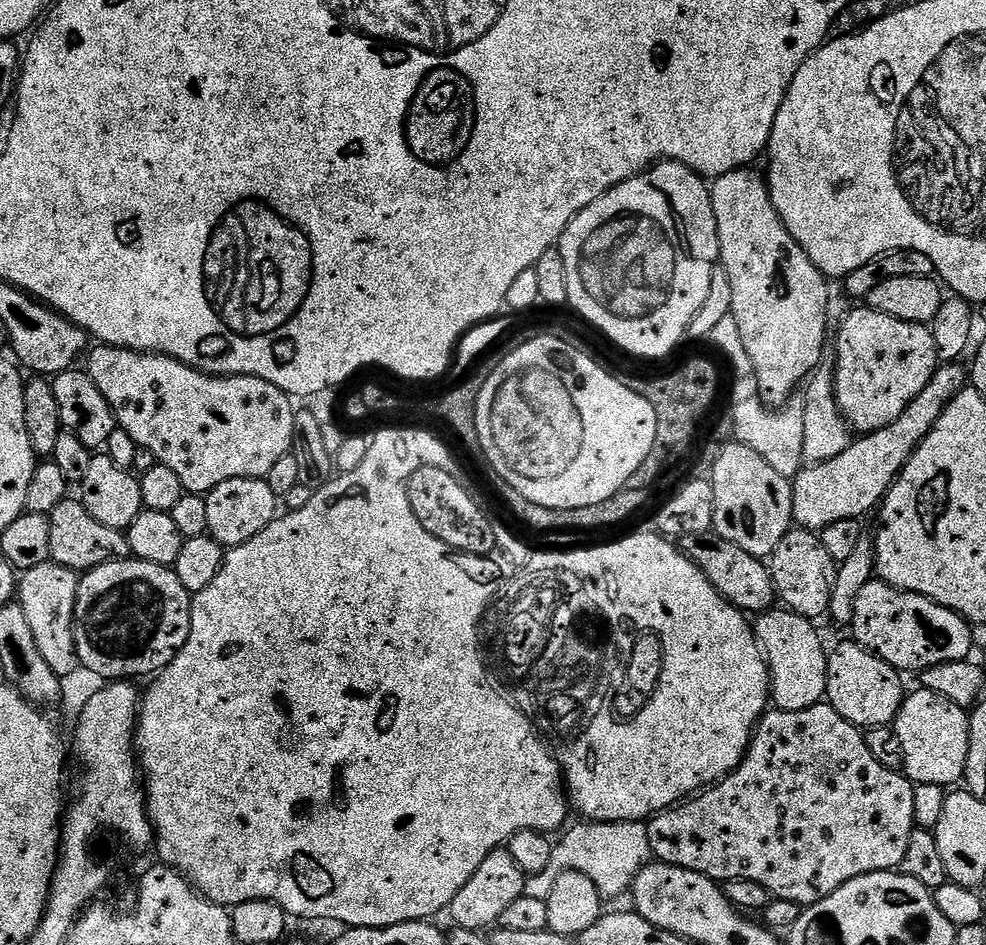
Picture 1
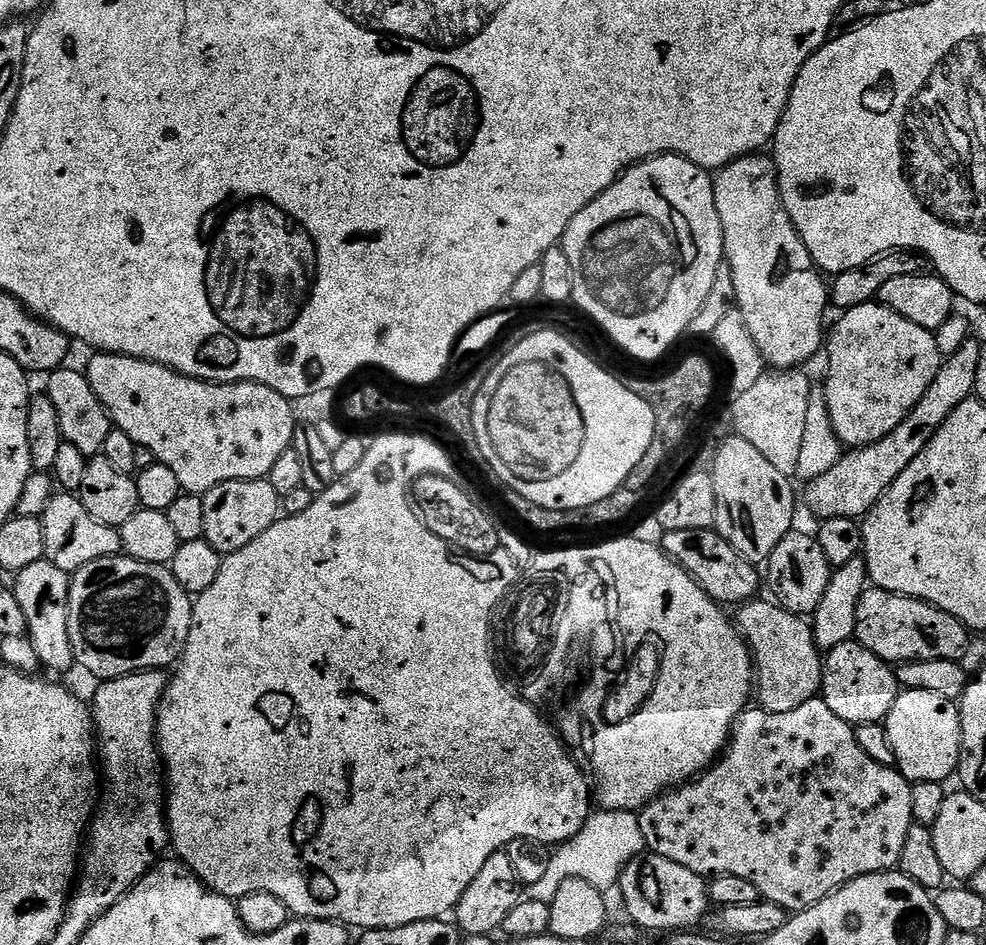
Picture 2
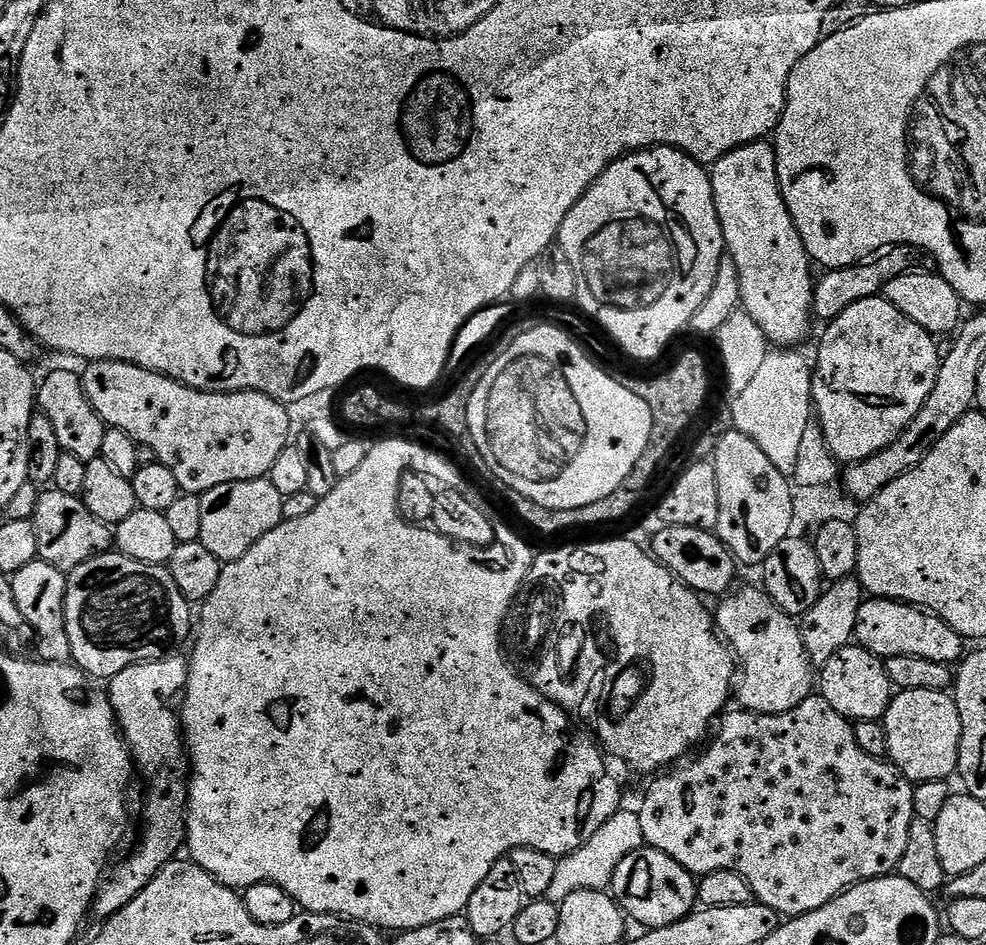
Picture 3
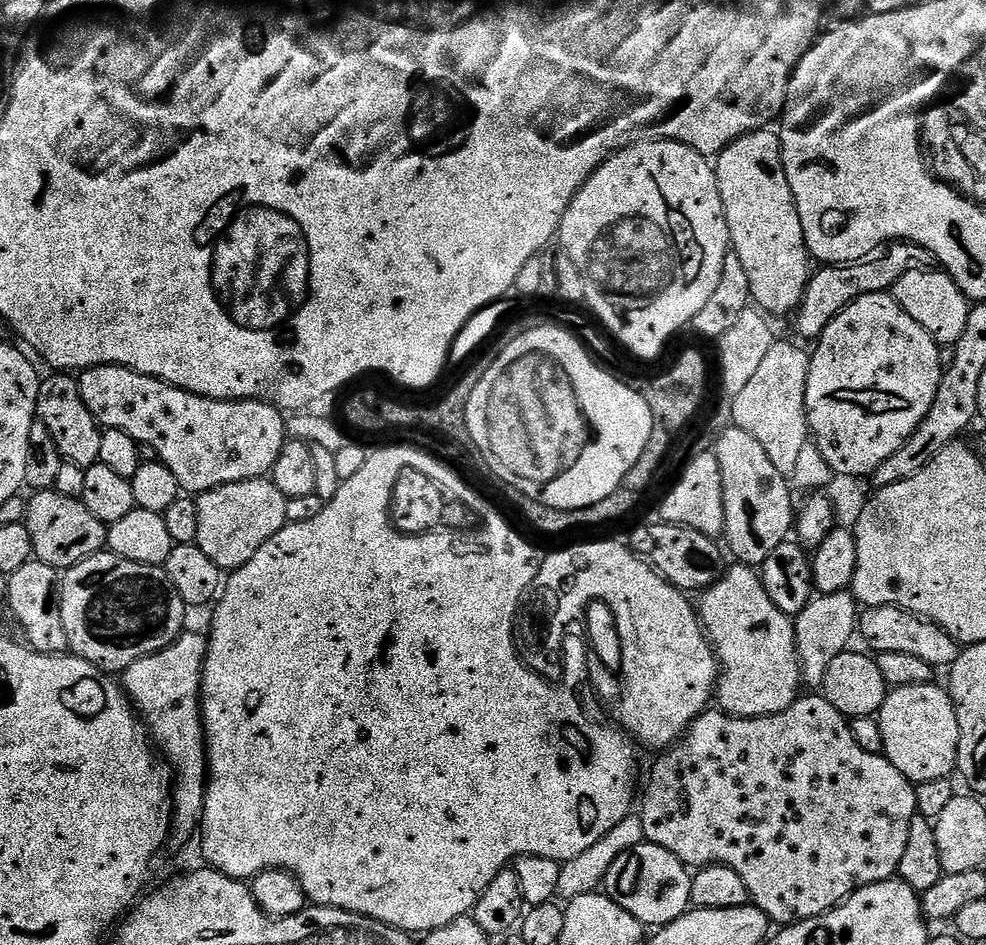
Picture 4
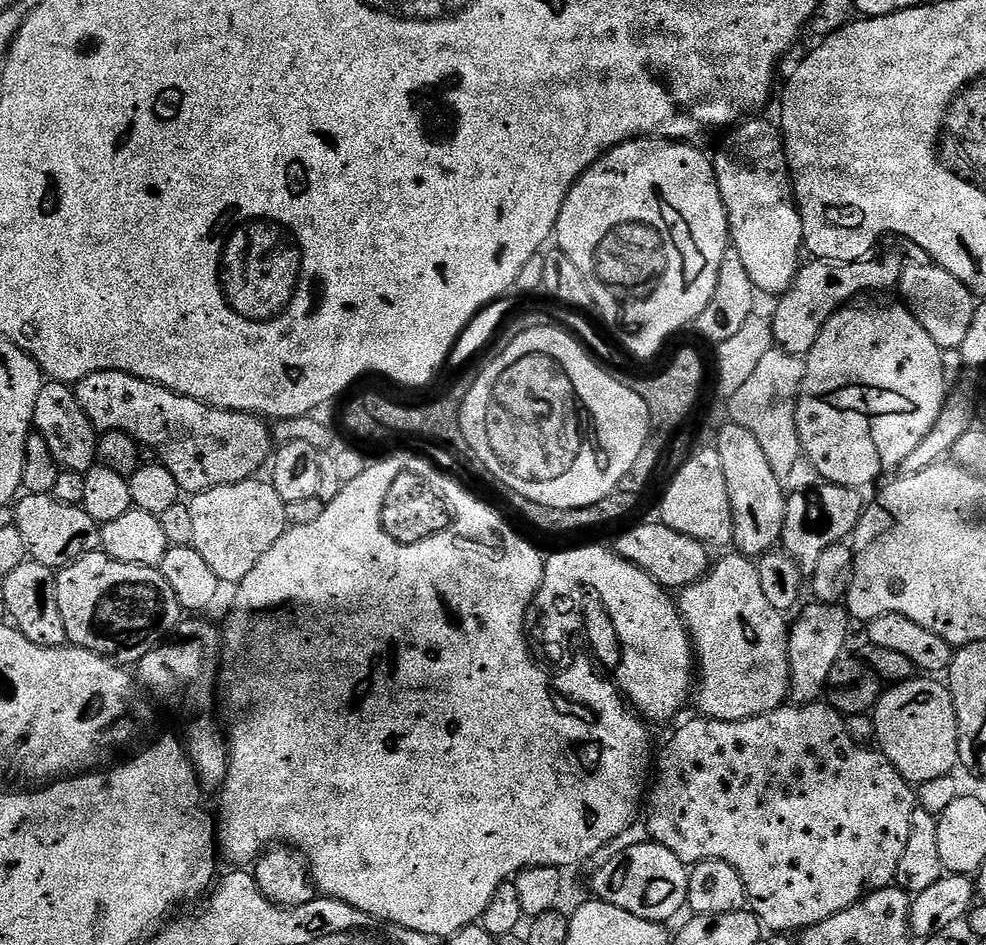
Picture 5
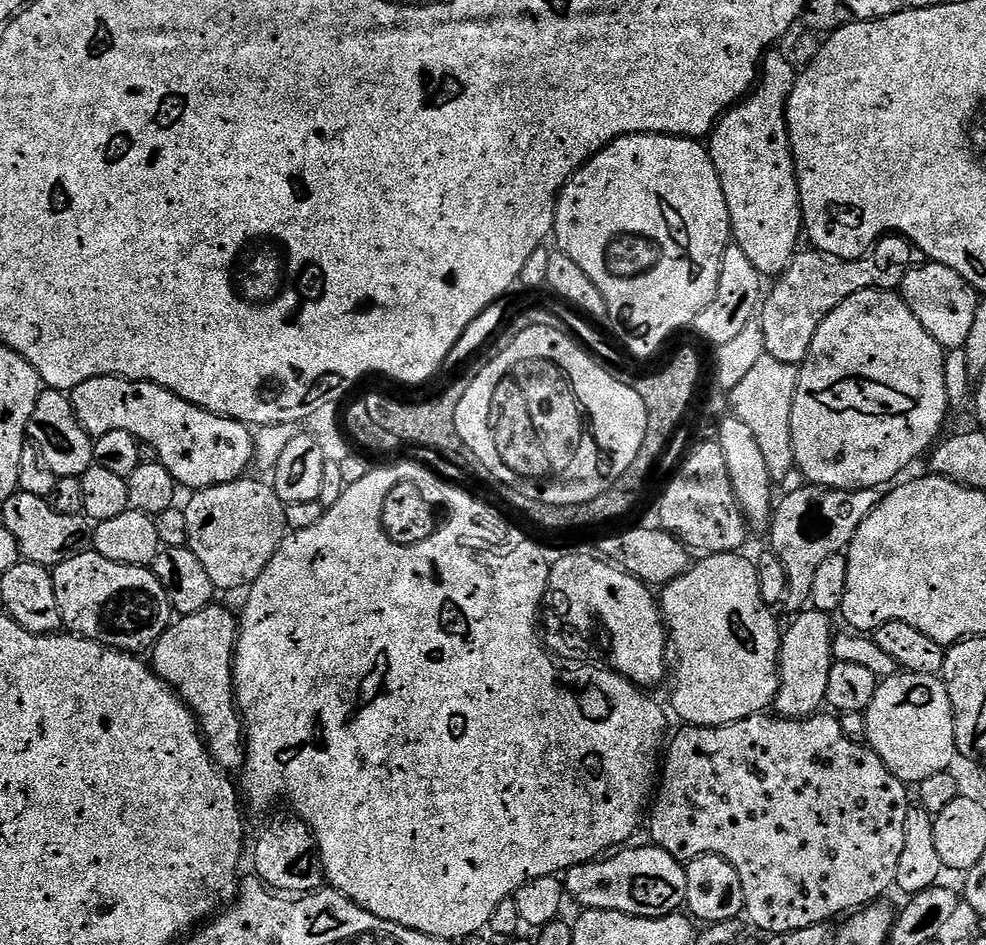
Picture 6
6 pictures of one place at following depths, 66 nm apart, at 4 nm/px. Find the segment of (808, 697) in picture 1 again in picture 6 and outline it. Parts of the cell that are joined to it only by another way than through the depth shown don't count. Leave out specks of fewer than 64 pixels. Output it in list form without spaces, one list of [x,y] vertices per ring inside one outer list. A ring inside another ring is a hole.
[[[714,552],[708,555],[705,555],[703,558],[700,558],[700,561],[693,563],[691,567],[689,567],[687,572],[683,572],[678,578],[674,578],[674,582],[670,582],[669,584],[663,585],[662,591],[664,593],[659,593],[658,596],[658,603],[660,606],[660,610],[662,613],[662,619],[666,625],[666,631],[670,637],[670,648],[671,651],[674,653],[674,660],[676,656],[676,681],[672,684],[672,708],[671,711],[675,713],[677,712],[678,715],[684,719],[683,723],[685,725],[691,726],[693,728],[717,728],[718,726],[726,726],[727,724],[733,724],[734,722],[742,722],[746,718],[750,718],[751,716],[758,716],[764,713],[767,713],[769,709],[775,705],[776,702],[776,695],[778,694],[778,686],[780,685],[780,638],[782,635],[782,624],[779,624],[776,621],[776,616],[774,613],[774,608],[768,605],[766,602],[763,601],[762,593],[759,589],[759,570],[757,565],[753,563],[752,560],[748,561],[744,554],[740,552]]]

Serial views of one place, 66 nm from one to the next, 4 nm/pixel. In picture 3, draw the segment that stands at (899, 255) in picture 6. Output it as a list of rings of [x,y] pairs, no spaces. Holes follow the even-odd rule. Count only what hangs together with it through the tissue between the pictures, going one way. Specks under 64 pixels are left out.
[[[898,244],[863,260],[861,264],[825,271],[824,277],[821,280],[819,277],[815,281],[812,293],[812,311],[815,319],[817,321],[824,320],[823,322],[836,320],[838,314],[842,314],[842,310],[854,306],[854,302],[862,302],[871,296],[881,295],[885,286],[894,282],[894,278],[898,278],[907,272],[917,271],[923,265],[920,264],[923,260],[926,260],[926,256],[920,249],[909,244]]]

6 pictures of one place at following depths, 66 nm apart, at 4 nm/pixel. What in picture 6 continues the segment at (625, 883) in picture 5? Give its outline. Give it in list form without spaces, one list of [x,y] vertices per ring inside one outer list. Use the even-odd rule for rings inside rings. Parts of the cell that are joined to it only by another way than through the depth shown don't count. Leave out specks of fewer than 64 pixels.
[[[625,847],[607,858],[597,858],[591,864],[575,864],[568,869],[563,881],[567,895],[571,899],[573,896],[581,904],[581,909],[597,908],[657,920],[660,916],[679,913],[685,907],[684,870],[685,865],[681,861],[666,854],[666,850],[661,848]]]

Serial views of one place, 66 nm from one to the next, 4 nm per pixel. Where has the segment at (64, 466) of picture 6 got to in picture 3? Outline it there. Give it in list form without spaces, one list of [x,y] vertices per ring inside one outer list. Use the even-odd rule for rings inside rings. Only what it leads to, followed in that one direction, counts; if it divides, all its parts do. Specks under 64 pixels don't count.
[[[56,368],[45,380],[38,384],[36,402],[39,411],[54,425],[54,434],[58,437],[61,452],[74,454],[74,458],[82,458],[85,462],[100,459],[102,438],[106,438],[108,428],[104,419],[90,404],[86,396],[81,373],[71,372],[68,368]]]

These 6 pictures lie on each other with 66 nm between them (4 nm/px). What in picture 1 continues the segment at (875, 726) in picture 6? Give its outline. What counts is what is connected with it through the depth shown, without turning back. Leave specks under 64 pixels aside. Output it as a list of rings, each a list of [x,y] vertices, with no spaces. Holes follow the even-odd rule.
[[[921,687],[918,692],[909,691],[904,697],[904,705],[895,718],[894,727],[898,742],[902,742],[904,755],[903,773],[918,784],[939,784],[947,786],[961,783],[966,770],[966,758],[970,746],[969,713],[960,705],[955,705],[942,694],[932,693]]]

